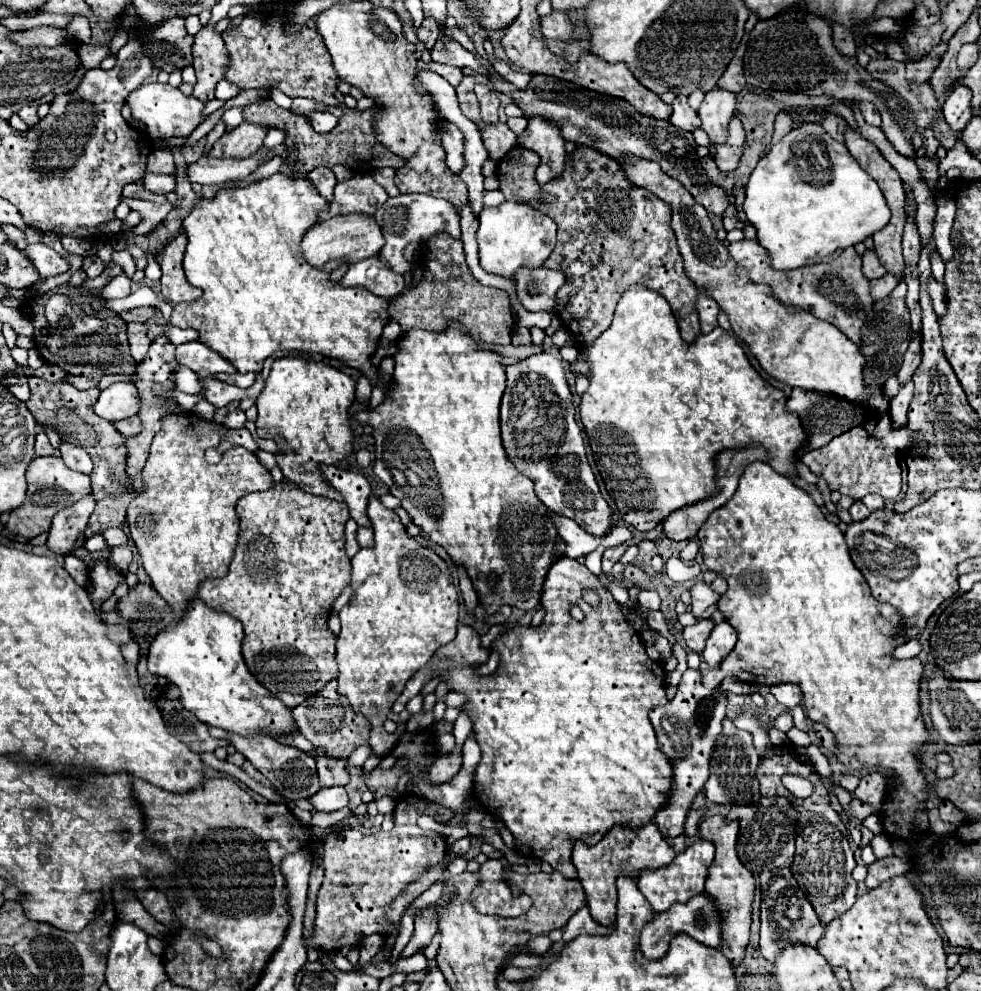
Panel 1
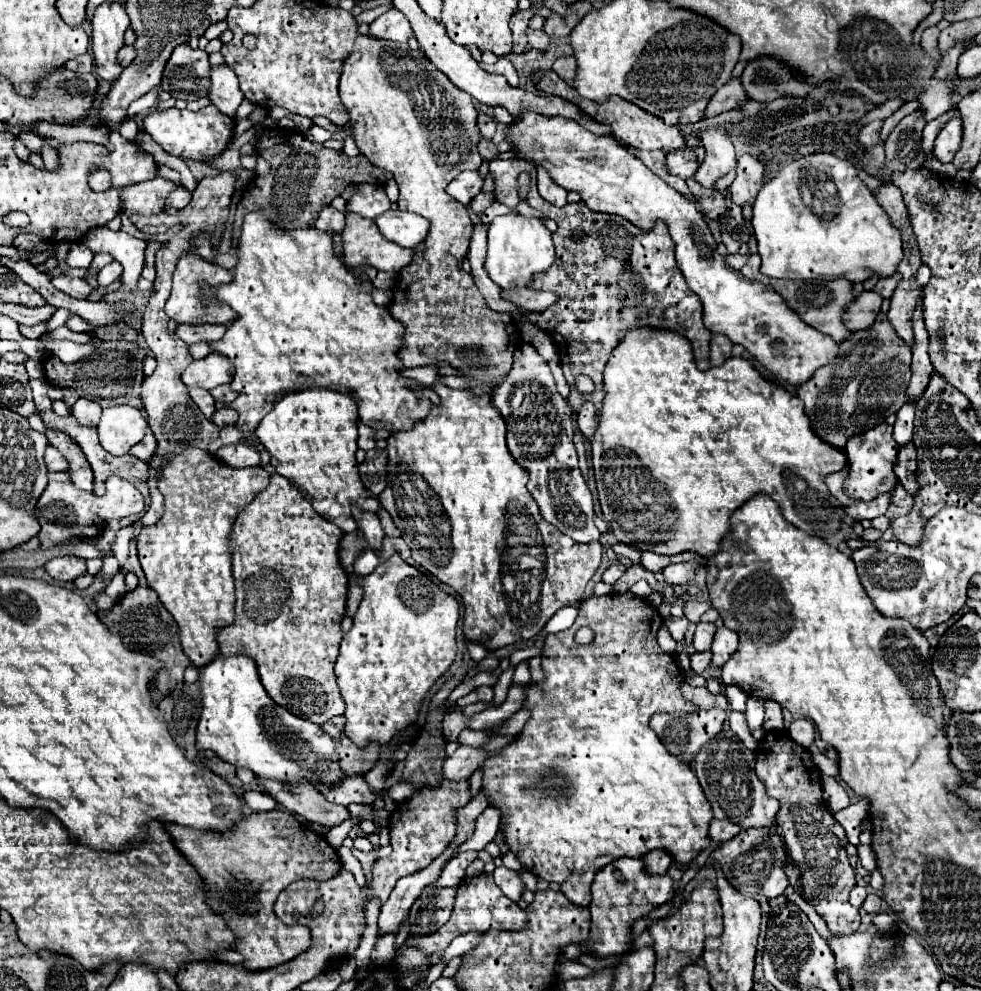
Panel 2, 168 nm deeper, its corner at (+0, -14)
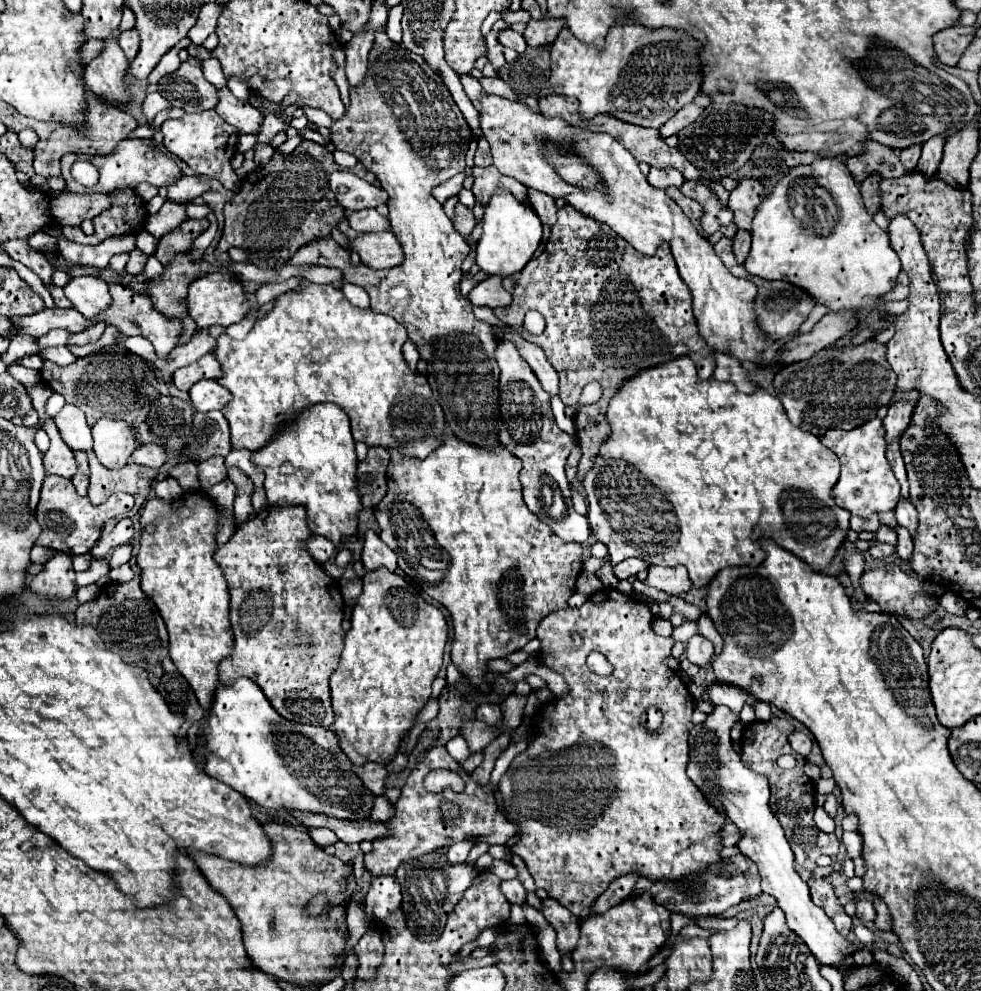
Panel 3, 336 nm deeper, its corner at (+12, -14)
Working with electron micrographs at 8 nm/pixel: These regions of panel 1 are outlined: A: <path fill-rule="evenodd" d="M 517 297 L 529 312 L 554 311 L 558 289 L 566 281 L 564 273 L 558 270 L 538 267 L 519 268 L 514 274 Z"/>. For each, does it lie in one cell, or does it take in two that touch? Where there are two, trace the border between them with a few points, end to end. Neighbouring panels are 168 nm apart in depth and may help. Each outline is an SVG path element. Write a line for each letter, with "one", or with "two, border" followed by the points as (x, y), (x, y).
A: one

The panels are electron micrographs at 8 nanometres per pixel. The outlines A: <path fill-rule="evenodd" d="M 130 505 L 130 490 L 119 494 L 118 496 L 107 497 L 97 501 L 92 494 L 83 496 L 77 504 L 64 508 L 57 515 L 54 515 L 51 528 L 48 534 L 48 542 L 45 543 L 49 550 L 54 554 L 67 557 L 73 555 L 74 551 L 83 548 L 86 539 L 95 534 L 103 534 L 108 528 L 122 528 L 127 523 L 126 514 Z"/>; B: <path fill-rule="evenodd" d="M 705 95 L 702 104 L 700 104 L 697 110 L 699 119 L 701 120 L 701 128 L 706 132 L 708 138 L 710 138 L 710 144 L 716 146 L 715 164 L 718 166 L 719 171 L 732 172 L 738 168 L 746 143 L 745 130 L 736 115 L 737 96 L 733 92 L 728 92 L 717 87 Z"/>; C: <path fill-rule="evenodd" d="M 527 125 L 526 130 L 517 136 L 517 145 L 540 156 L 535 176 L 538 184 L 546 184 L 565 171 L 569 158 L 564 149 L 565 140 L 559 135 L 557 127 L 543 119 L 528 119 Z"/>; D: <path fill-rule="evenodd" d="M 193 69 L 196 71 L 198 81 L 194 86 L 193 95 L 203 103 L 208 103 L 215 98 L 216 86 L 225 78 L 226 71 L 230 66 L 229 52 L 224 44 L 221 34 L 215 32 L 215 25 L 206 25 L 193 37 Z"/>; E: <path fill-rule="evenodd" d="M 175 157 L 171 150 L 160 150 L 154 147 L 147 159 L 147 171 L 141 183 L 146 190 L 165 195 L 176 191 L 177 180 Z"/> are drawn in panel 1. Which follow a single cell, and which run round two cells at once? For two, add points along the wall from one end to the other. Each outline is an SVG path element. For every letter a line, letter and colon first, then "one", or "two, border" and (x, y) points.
A: two, border (97, 501), (83, 531), (87, 538)
B: two, border (735, 115), (729, 120), (726, 141), (716, 146)
C: one
D: one
E: two, border (146, 171), (150, 171), (153, 174), (171, 174), (174, 176)

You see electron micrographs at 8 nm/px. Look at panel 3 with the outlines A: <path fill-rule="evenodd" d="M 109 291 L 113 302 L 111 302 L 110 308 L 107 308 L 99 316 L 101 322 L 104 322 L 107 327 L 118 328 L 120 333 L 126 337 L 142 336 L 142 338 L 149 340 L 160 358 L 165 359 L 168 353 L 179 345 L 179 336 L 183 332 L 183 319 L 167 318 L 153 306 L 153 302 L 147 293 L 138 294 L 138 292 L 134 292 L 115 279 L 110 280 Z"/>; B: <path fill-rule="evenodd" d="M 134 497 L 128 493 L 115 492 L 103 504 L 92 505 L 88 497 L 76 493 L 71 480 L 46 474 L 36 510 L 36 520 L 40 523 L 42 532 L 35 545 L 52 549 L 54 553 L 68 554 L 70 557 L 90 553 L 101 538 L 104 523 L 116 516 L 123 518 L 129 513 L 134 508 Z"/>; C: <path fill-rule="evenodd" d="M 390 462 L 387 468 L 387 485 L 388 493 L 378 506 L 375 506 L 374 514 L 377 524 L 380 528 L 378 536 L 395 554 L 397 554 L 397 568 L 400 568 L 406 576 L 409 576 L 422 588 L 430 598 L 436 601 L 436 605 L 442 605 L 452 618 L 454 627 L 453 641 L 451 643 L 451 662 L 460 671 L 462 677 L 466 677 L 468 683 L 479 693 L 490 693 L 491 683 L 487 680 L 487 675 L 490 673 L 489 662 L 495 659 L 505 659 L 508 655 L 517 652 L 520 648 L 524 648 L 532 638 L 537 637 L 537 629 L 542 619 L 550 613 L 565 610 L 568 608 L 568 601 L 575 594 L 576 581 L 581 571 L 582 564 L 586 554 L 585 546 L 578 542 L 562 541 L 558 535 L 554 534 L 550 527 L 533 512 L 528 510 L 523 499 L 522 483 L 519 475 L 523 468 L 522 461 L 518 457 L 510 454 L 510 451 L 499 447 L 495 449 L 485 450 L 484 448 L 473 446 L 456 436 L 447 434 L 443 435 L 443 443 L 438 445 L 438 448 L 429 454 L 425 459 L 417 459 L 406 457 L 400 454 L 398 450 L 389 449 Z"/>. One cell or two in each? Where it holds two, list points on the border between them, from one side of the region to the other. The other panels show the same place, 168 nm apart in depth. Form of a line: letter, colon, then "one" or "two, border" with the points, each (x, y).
A: one
B: one
C: one

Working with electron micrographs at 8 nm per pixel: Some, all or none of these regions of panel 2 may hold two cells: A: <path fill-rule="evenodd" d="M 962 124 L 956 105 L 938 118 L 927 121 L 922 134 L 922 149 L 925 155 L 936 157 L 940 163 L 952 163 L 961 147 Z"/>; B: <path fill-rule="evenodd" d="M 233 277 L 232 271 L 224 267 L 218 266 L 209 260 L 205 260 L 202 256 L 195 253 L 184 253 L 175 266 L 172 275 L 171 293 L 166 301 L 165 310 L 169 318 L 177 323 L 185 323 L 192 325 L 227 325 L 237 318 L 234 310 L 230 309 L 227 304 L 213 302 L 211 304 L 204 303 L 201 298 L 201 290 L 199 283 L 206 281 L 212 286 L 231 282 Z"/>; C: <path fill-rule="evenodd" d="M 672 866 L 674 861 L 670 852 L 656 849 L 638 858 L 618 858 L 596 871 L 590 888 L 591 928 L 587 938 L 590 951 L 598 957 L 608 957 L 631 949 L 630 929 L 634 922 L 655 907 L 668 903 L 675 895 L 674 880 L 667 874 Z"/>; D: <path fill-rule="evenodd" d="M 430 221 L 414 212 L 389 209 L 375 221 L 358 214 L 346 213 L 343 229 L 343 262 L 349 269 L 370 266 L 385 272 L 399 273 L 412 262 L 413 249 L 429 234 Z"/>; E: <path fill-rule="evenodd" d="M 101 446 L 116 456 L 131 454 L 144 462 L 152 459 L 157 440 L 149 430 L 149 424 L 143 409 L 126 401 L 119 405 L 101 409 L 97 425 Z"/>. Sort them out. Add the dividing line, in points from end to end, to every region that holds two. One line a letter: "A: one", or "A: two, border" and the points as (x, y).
A: two, border (957, 114), (953, 114), (937, 133), (932, 145), (932, 155)
B: one
C: two, border (645, 855), (643, 862), (645, 868), (650, 873), (666, 874)
D: two, border (375, 221), (379, 231), (389, 241), (412, 249)
E: two, border (148, 429), (141, 439), (129, 449), (129, 452)

